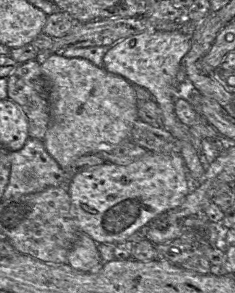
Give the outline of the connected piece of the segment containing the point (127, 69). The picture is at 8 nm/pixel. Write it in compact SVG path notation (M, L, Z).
M182 31L142 32L112 45L103 56L103 68L118 74L130 83L148 89L162 110L163 128L179 140L189 141L196 149L199 157L204 155L201 139L194 137L190 126L177 117L174 109L176 99L176 76L181 60L191 47L191 36Z

